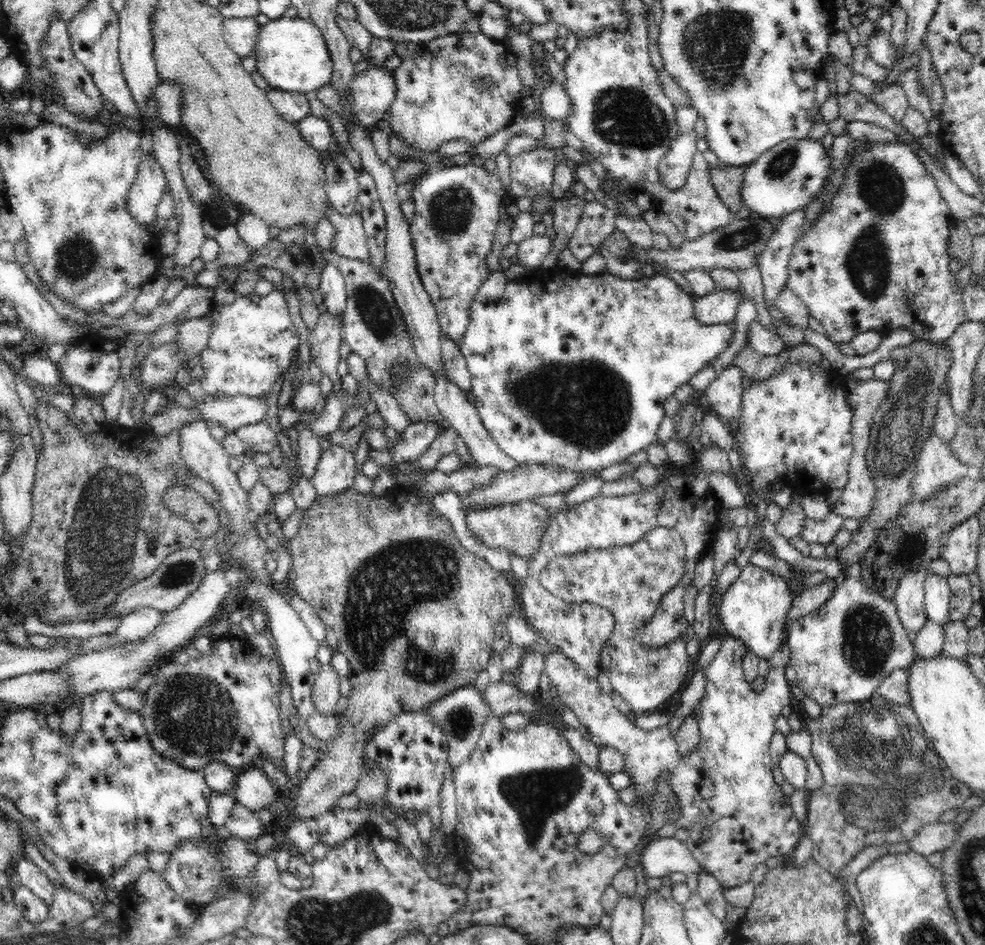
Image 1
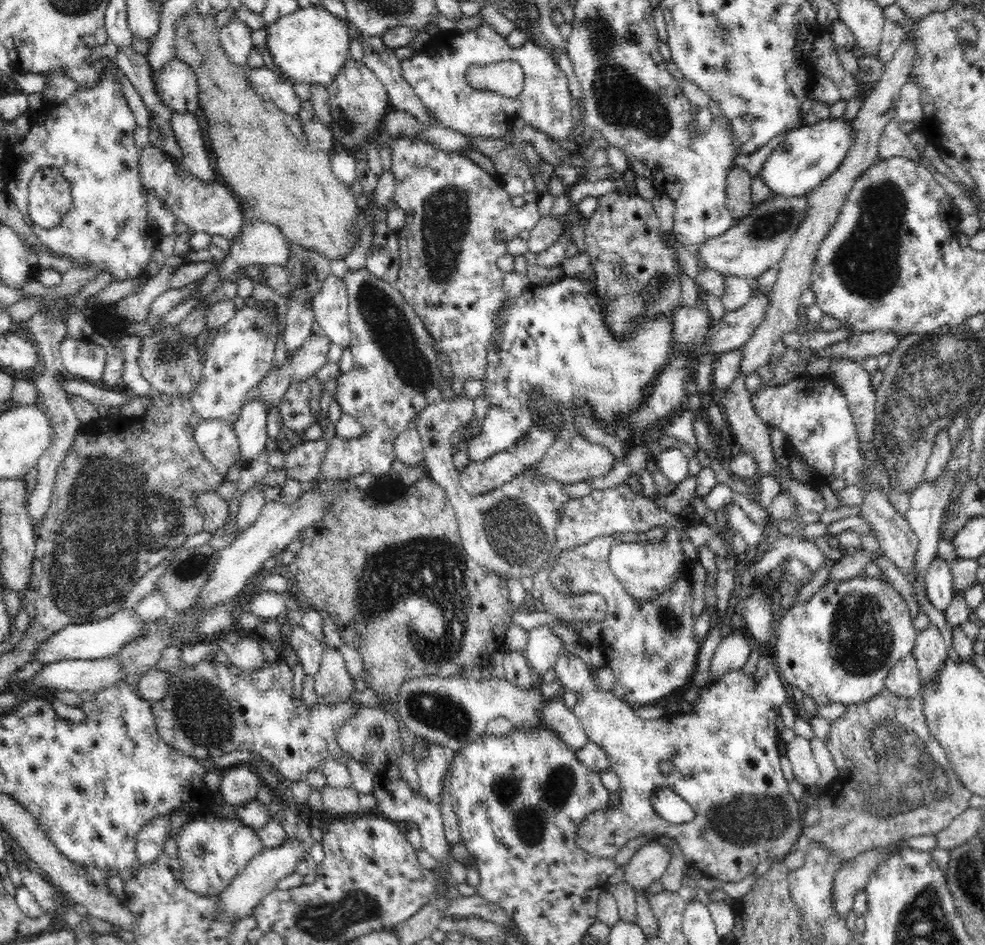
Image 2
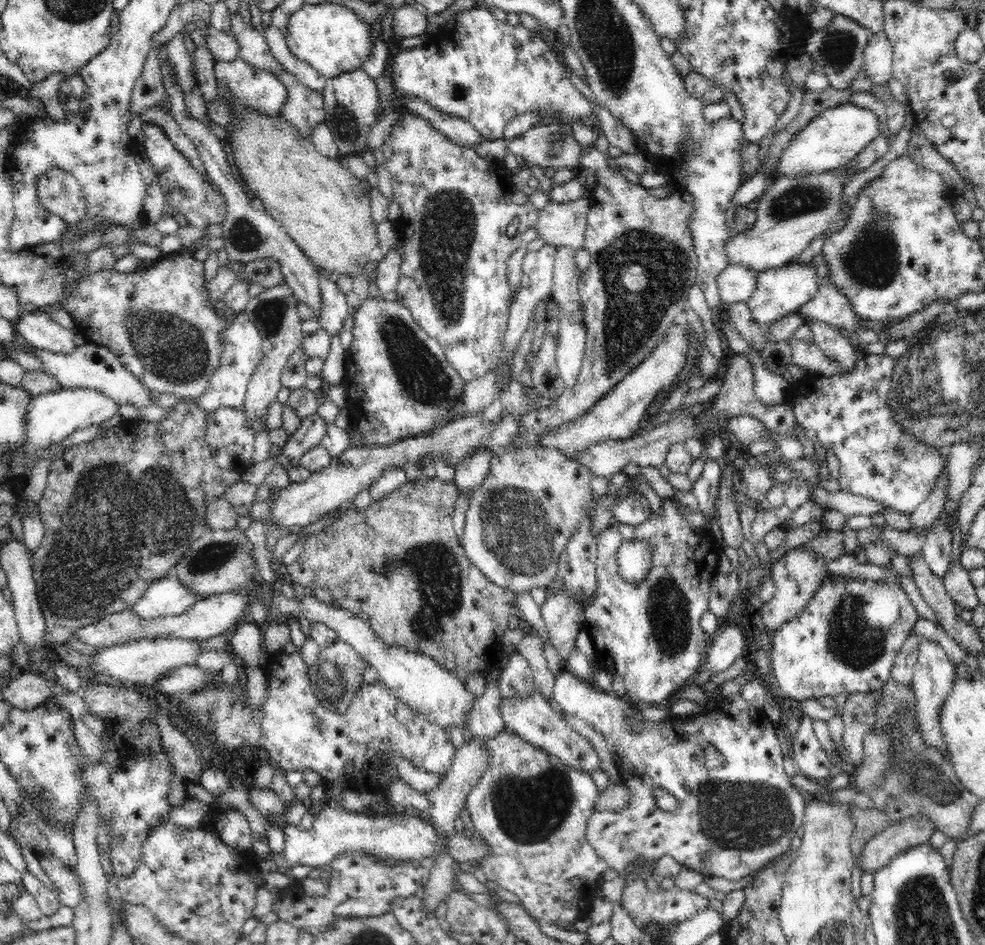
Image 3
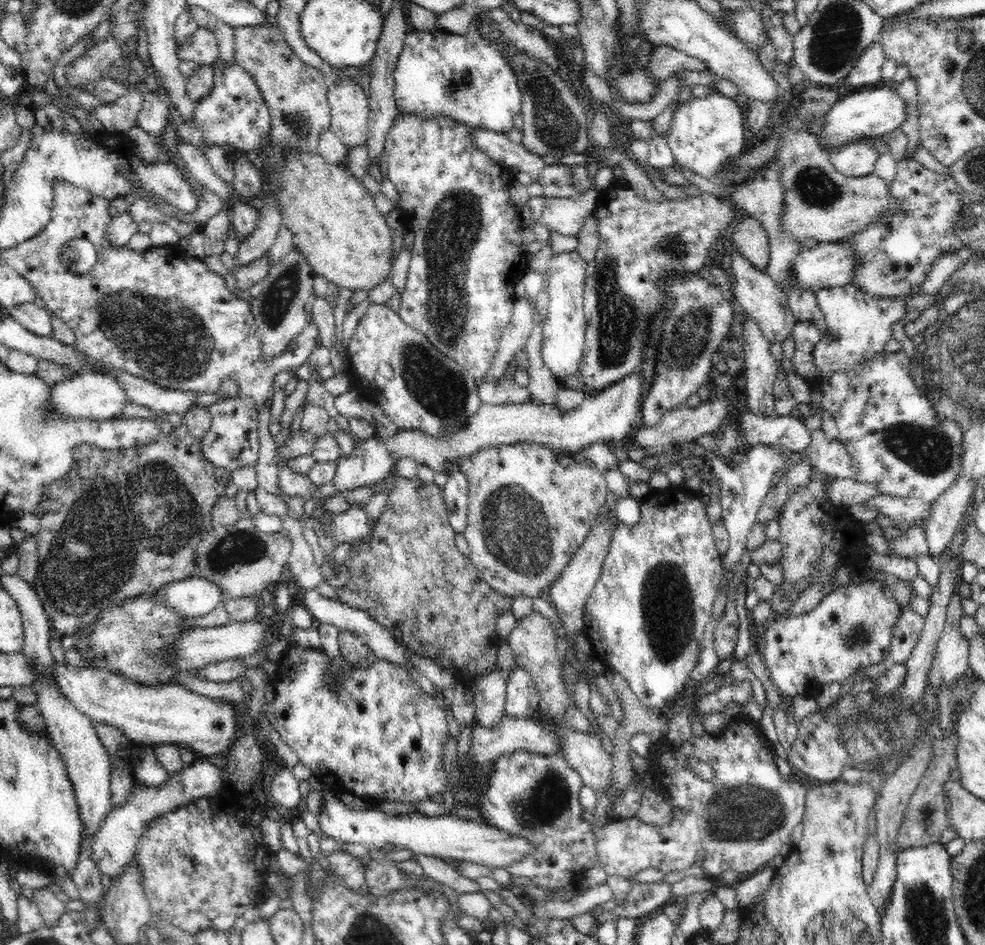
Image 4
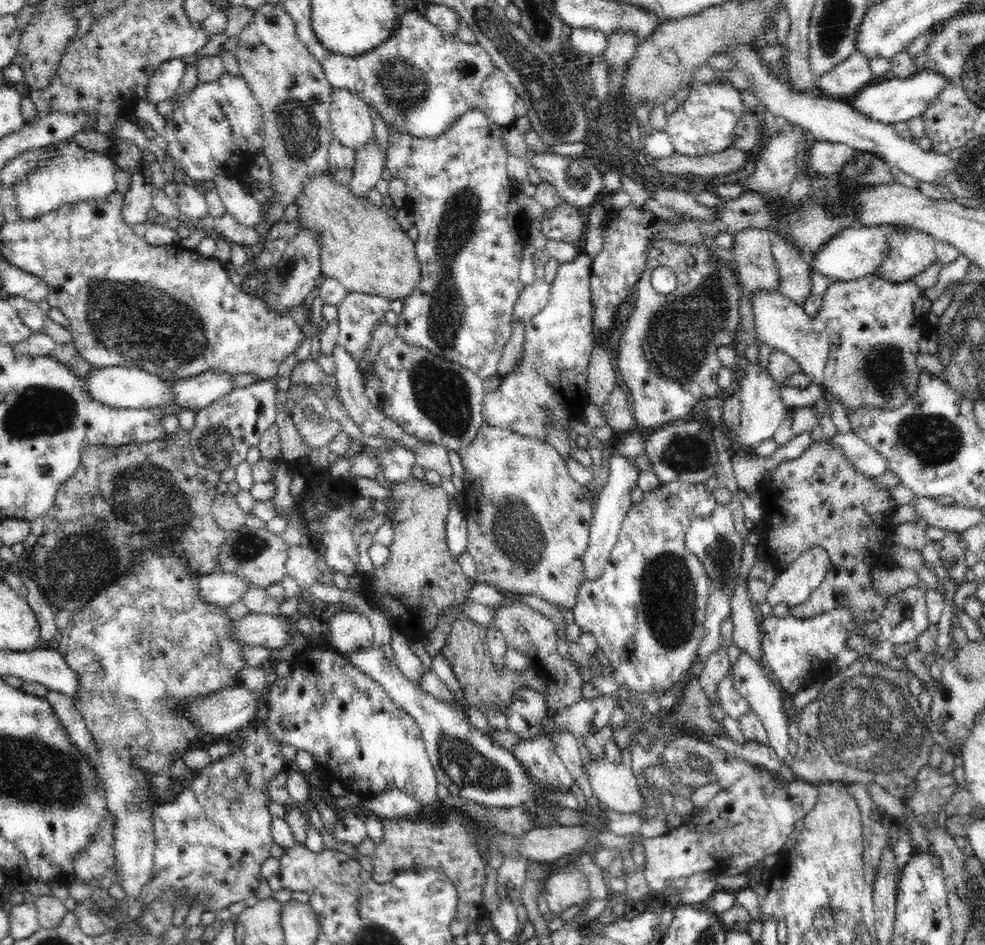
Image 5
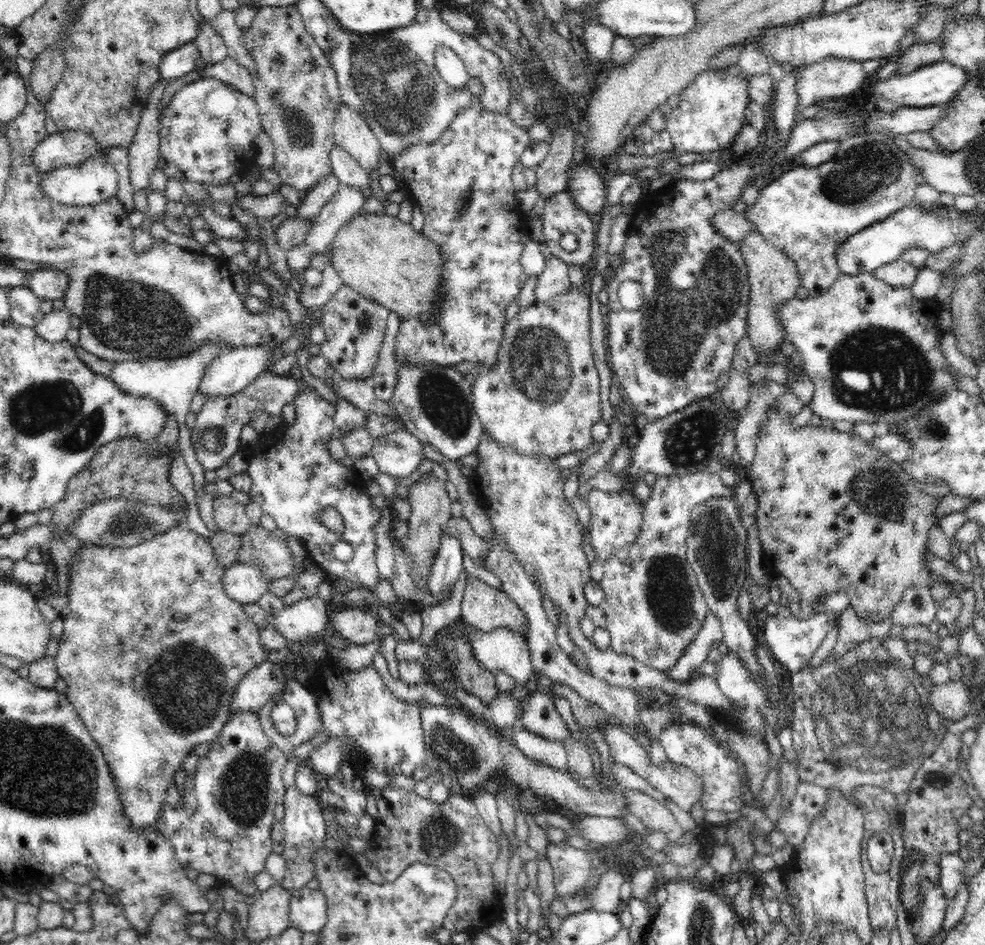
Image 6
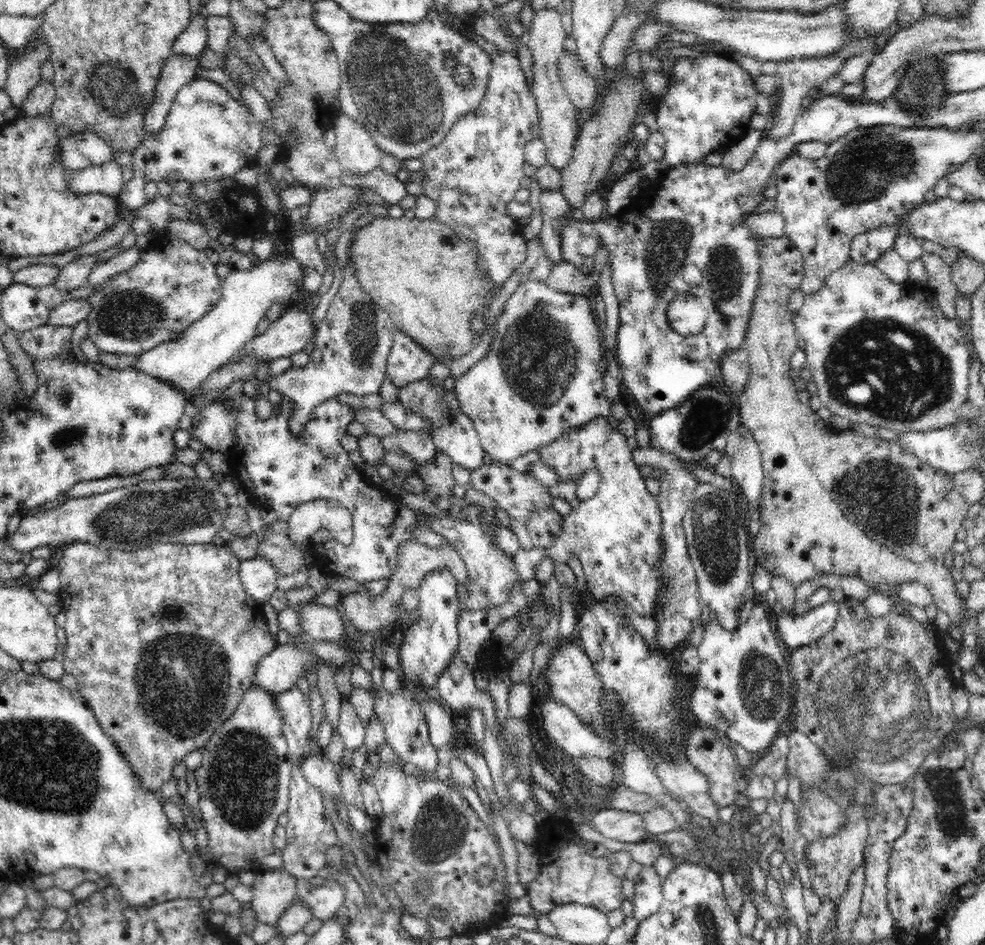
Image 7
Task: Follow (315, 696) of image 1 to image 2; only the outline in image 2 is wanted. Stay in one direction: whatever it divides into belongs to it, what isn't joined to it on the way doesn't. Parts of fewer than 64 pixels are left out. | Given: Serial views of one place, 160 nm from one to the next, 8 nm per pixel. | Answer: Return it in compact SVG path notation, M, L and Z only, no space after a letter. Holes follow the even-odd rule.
M326 649L318 672L314 676L314 690L320 705L332 707L350 701L354 692L354 678L346 669L340 650Z

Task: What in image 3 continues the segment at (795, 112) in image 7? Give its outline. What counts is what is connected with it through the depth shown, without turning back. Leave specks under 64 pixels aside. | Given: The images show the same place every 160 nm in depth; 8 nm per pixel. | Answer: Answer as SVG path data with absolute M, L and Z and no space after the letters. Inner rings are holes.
M882 30L868 41L863 64L864 73L868 75L872 85L882 85L893 78L892 64L892 43Z

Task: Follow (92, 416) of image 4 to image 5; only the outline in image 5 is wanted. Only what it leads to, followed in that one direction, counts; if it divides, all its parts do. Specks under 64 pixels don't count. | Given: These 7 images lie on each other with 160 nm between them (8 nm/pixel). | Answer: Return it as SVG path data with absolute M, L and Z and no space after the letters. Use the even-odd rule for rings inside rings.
M134 366L95 367L84 378L84 383L86 383L86 391L92 395L92 399L109 407L153 410L158 406L174 404L170 381L160 379L158 375Z

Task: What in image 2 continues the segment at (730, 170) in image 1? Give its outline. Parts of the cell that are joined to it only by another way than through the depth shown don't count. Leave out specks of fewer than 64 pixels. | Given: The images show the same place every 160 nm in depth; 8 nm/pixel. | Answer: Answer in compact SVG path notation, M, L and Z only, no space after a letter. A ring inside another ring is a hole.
M740 166L734 167L728 174L726 204L736 221L750 214L756 205L752 203L752 190L750 189L752 180L752 176Z

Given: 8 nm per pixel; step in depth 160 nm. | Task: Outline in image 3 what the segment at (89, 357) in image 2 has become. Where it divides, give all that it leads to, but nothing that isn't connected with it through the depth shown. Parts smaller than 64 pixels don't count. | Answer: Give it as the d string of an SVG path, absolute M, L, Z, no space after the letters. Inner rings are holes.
M21 312L15 322L15 330L24 336L26 342L37 349L50 350L58 355L70 354L77 344L74 342L75 331L62 327L41 312Z

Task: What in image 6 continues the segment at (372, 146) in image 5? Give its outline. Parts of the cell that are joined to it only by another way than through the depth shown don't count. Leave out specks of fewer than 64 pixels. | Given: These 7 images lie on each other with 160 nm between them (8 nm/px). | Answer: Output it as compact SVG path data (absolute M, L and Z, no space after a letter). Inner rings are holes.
M340 185L338 192L314 218L308 236L298 246L287 251L288 266L303 276L304 269L310 266L311 256L323 253L332 244L338 230L359 214L365 200L360 189Z

